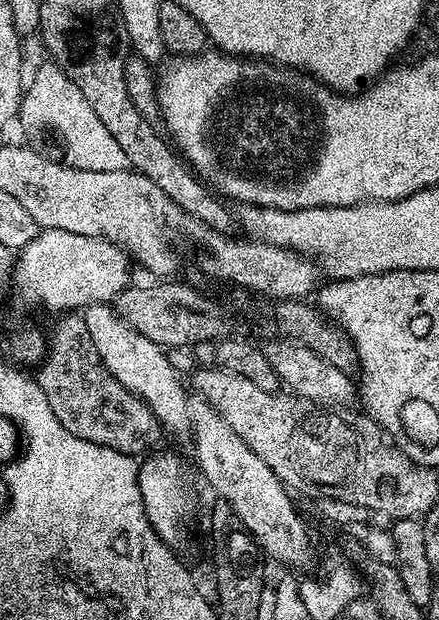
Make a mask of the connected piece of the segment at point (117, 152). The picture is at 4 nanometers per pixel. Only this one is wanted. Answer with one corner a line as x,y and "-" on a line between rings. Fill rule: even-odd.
46,61
37,67
32,82
23,92
18,121
28,129
52,129
62,138
65,164
73,168
92,171
114,171
128,167
127,156
120,143
109,134
104,123
97,118
80,89
54,62

